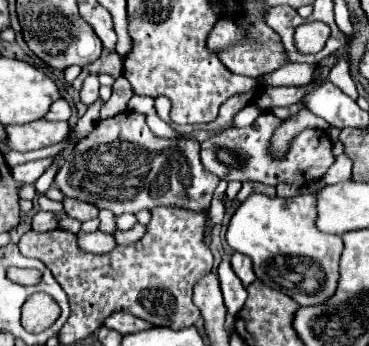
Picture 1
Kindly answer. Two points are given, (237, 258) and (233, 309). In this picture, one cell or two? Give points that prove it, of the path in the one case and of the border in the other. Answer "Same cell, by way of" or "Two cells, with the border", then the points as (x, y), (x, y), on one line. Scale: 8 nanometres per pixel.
Two cells, with the border (230, 258), (230, 264), (232, 270), (234, 271), (234, 274), (238, 276), (240, 282), (242, 282), (242, 284), (246, 287)

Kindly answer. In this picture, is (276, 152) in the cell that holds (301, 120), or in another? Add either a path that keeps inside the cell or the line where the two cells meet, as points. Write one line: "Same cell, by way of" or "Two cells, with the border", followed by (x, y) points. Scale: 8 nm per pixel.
Same cell, by way of (288, 136)

